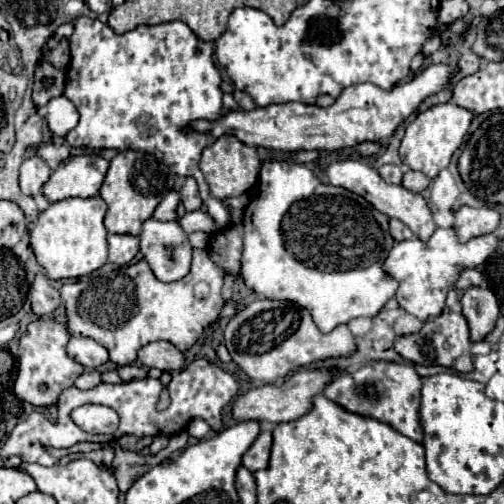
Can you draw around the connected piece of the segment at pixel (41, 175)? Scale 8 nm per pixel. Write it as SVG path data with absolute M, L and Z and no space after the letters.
M41 157L25 159L23 165L21 165L21 177L19 177L21 191L25 195L33 195L35 197L37 193L41 193L41 189L47 183L49 175L51 175L51 169Z

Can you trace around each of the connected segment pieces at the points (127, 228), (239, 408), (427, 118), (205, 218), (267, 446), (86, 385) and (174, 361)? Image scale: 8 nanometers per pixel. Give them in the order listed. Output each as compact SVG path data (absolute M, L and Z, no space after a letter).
M125 149L119 155L111 159L109 171L105 175L105 181L101 185L99 195L109 205L105 215L105 227L109 233L127 233L127 235L139 235L143 223L153 215L159 201L173 189L175 181L169 173L167 165L161 163L157 157L145 151L133 151Z
M297 371L291 379L287 379L281 387L263 385L245 391L231 403L231 417L235 421L269 421L269 423L283 423L295 421L311 409L311 399L323 391L323 387L331 381L331 371Z
M443 103L427 109L425 113L419 113L405 131L405 137L399 147L399 155L403 163L407 163L409 169L425 173L429 179L435 179L441 169L445 169L453 157L453 153L461 147L465 133L473 121L473 113L455 105L455 103Z
M191 211L185 213L185 217L179 221L179 225L187 231L187 233L195 233L195 231L203 231L207 235L213 235L217 231L217 225L213 221L213 217L207 211Z
M261 431L253 445L243 455L243 467L247 467L251 473L265 469L269 463L269 451L271 451L271 431Z
M85 371L85 373L75 381L75 387L81 389L81 391L85 391L85 389L93 389L93 387L97 387L99 383L101 383L101 375L99 375L99 371Z
M155 341L139 351L139 363L147 367L157 367L167 373L175 373L185 367L185 355L169 341Z

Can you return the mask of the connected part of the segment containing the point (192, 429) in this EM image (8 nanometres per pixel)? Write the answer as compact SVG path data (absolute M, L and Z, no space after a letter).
M199 417L189 423L189 435L197 437L197 439L203 439L203 437L209 433L209 429L211 429L209 423L207 423L207 421L201 421Z

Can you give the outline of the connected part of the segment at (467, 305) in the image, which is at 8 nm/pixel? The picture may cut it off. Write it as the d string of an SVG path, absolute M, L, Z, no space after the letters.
M471 287L463 293L461 297L461 307L463 315L469 323L471 331L471 341L481 341L485 339L499 317L499 303L497 297L489 287Z

